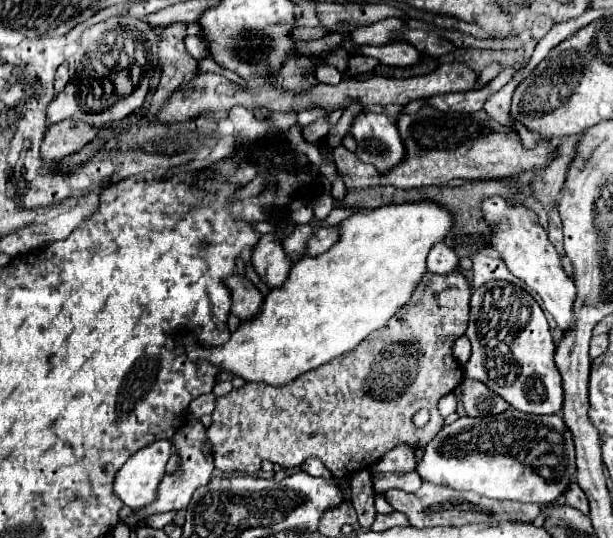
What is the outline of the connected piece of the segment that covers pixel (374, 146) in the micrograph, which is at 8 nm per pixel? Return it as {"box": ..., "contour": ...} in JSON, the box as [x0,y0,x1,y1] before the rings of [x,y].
{"box":[351,113,403,175],"contour":[[[363,113],[355,119],[351,135],[357,141],[357,159],[371,163],[381,175],[403,163],[403,141],[391,117]]]}

